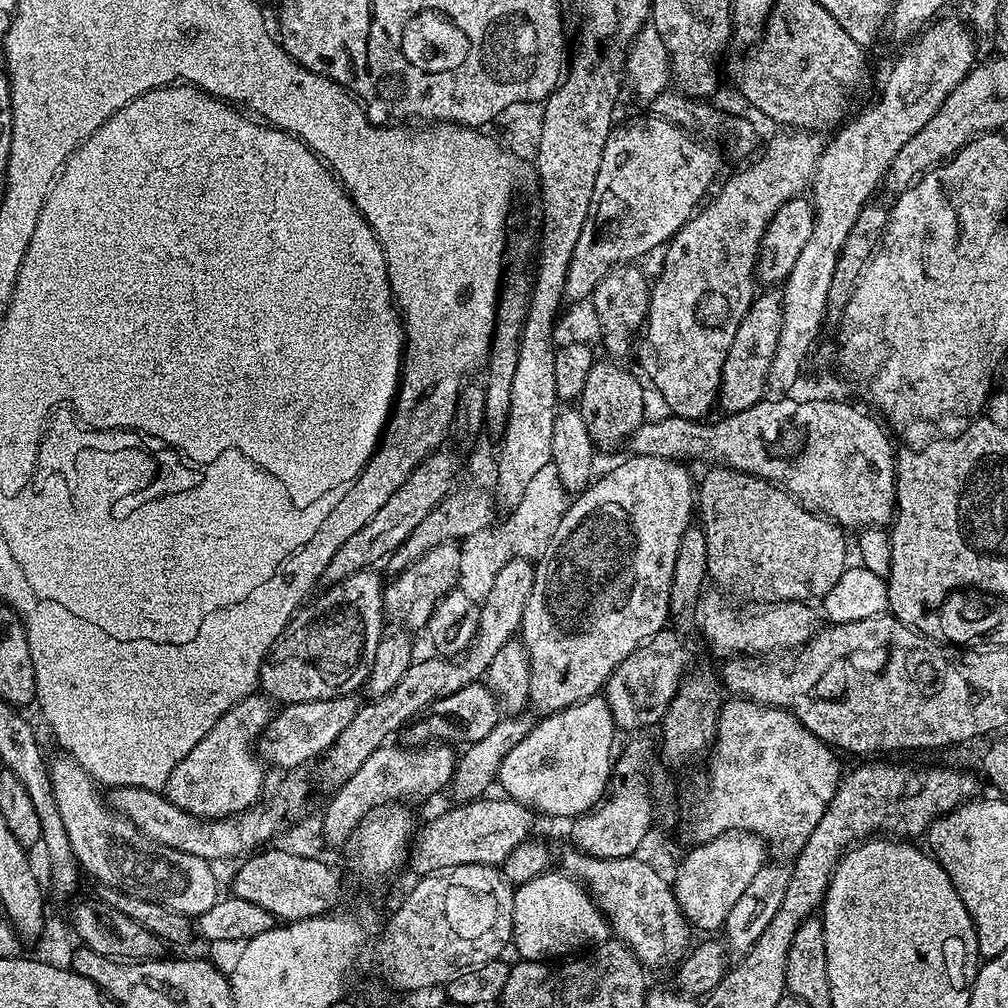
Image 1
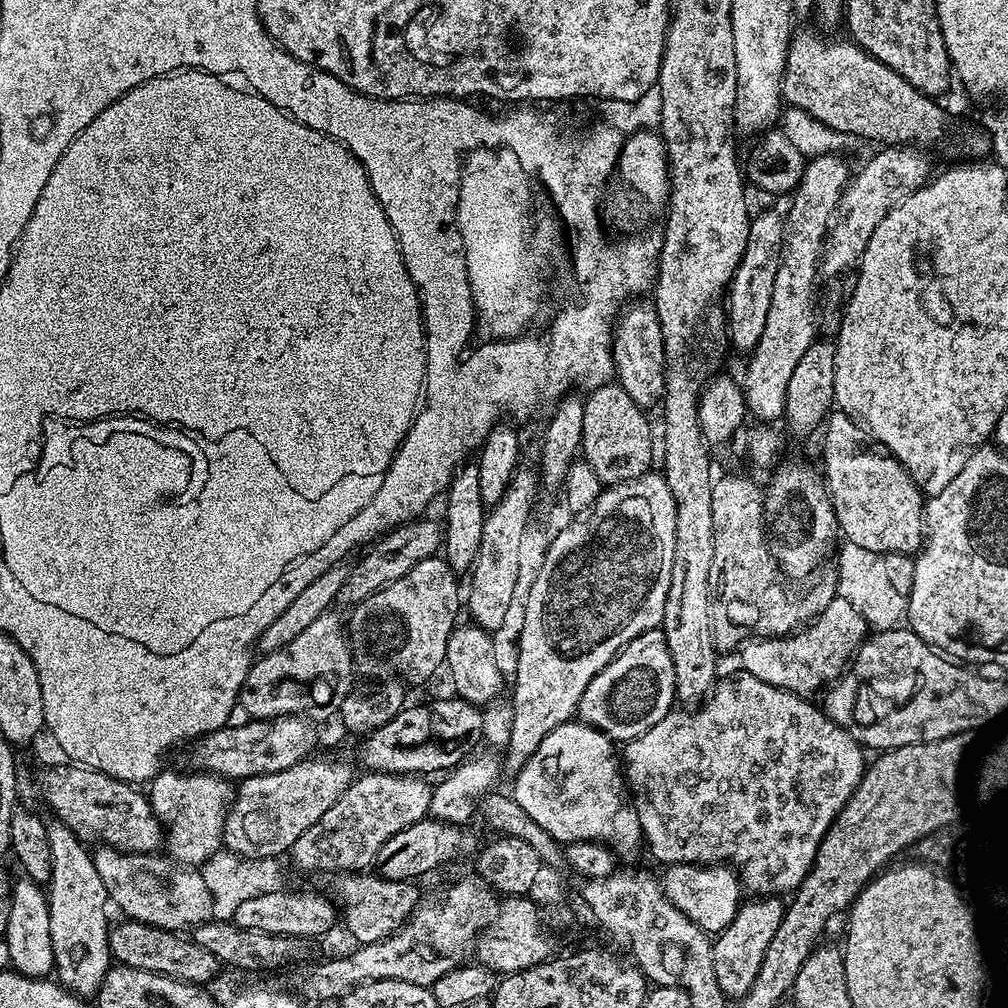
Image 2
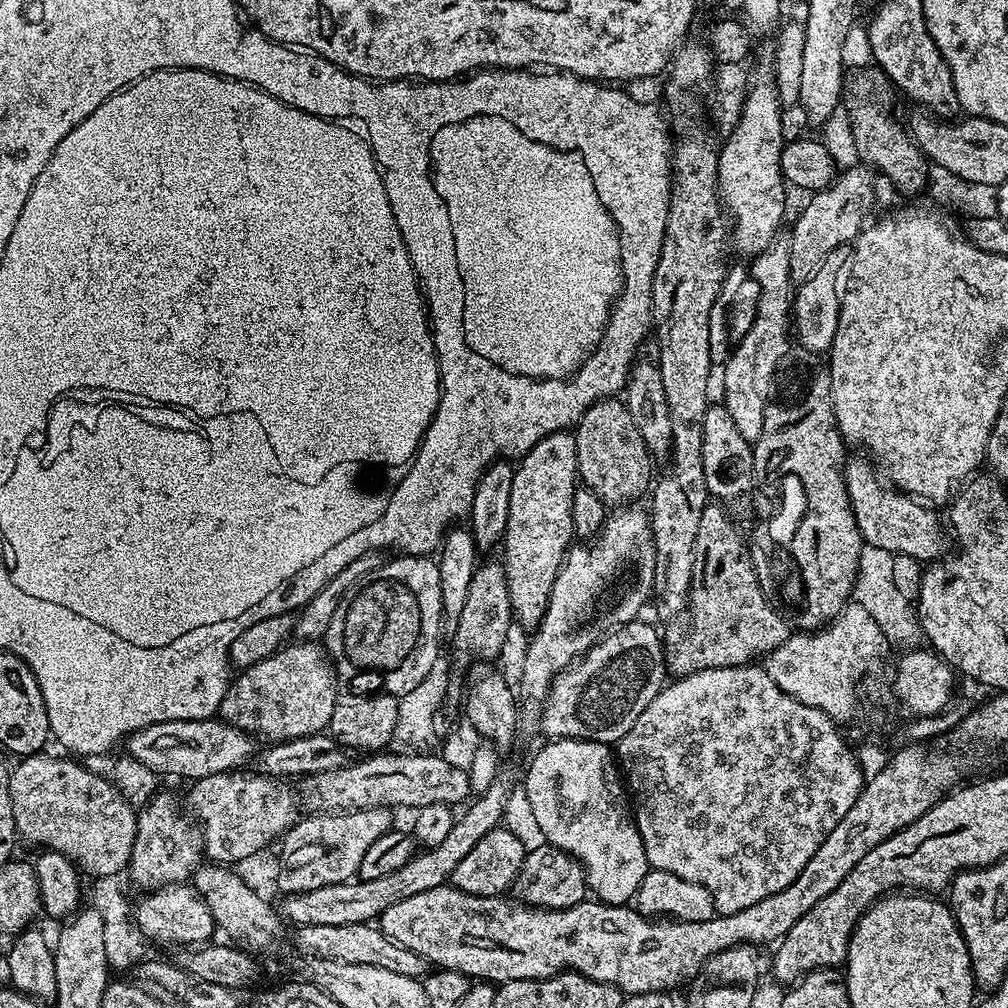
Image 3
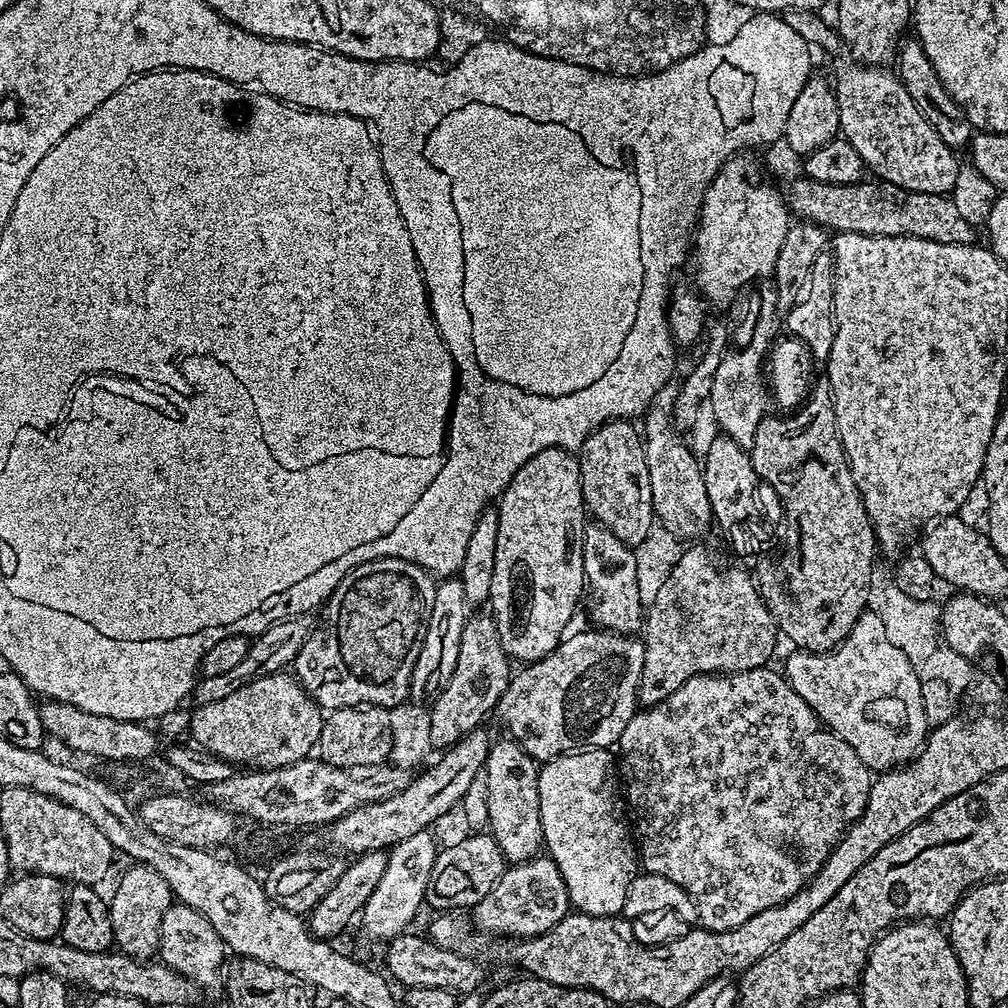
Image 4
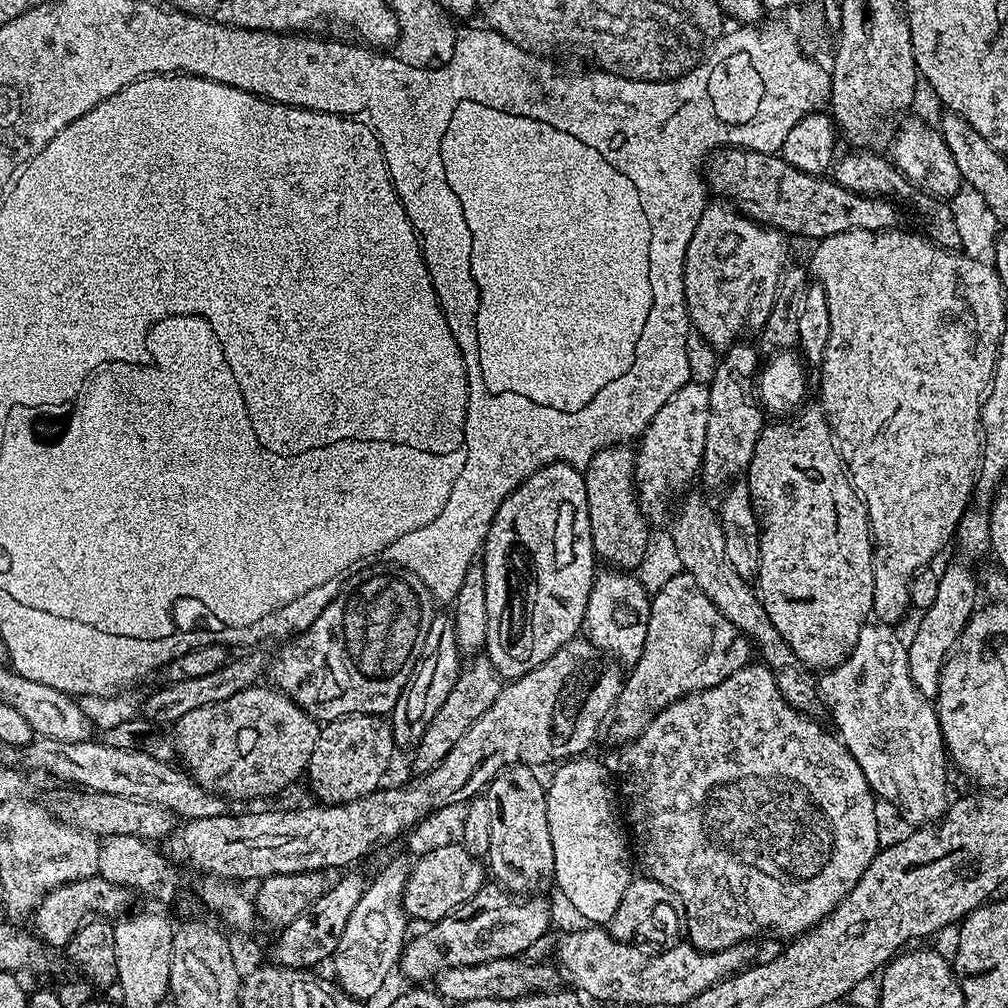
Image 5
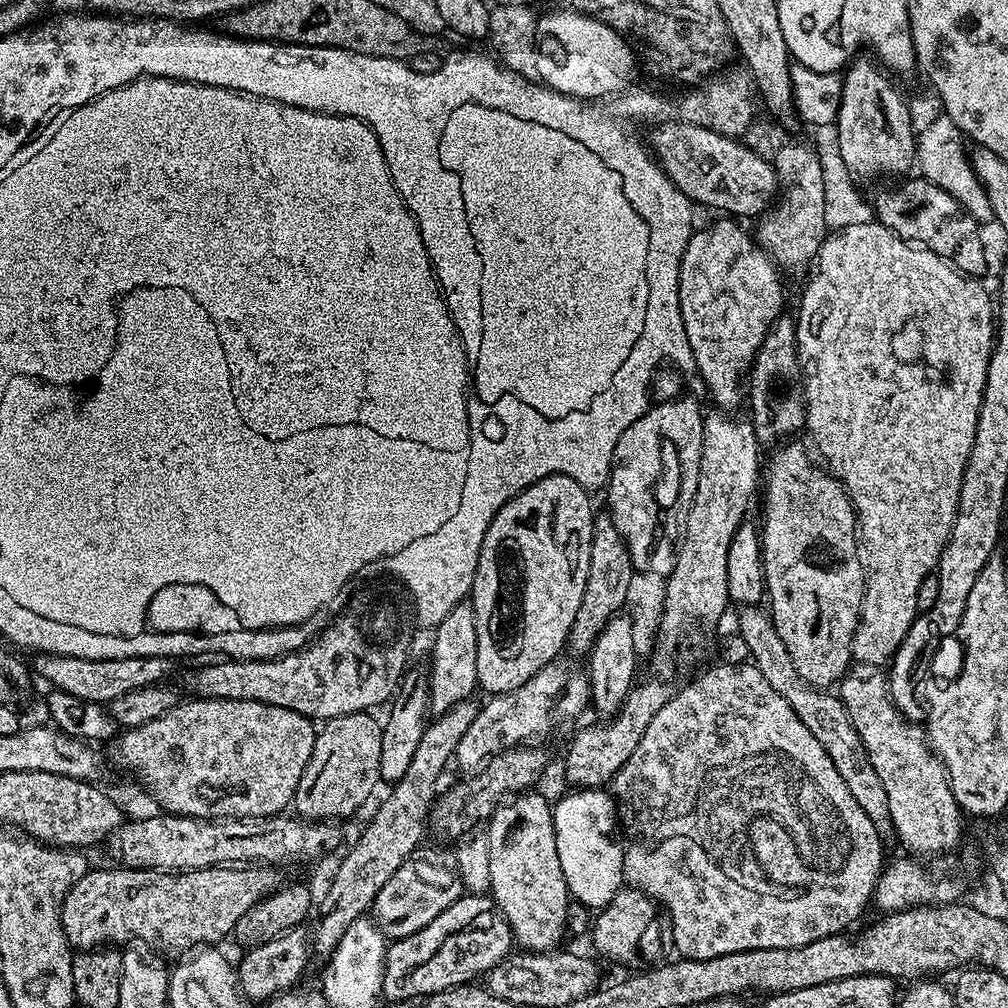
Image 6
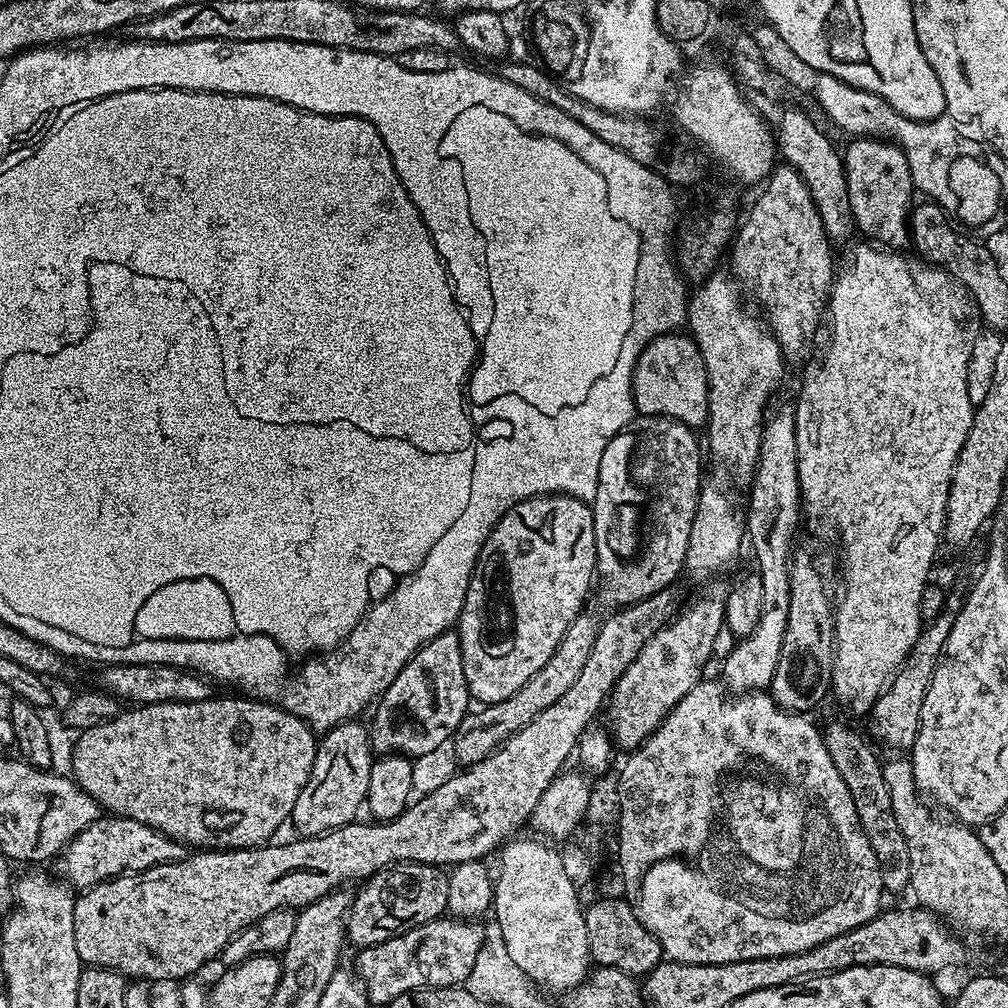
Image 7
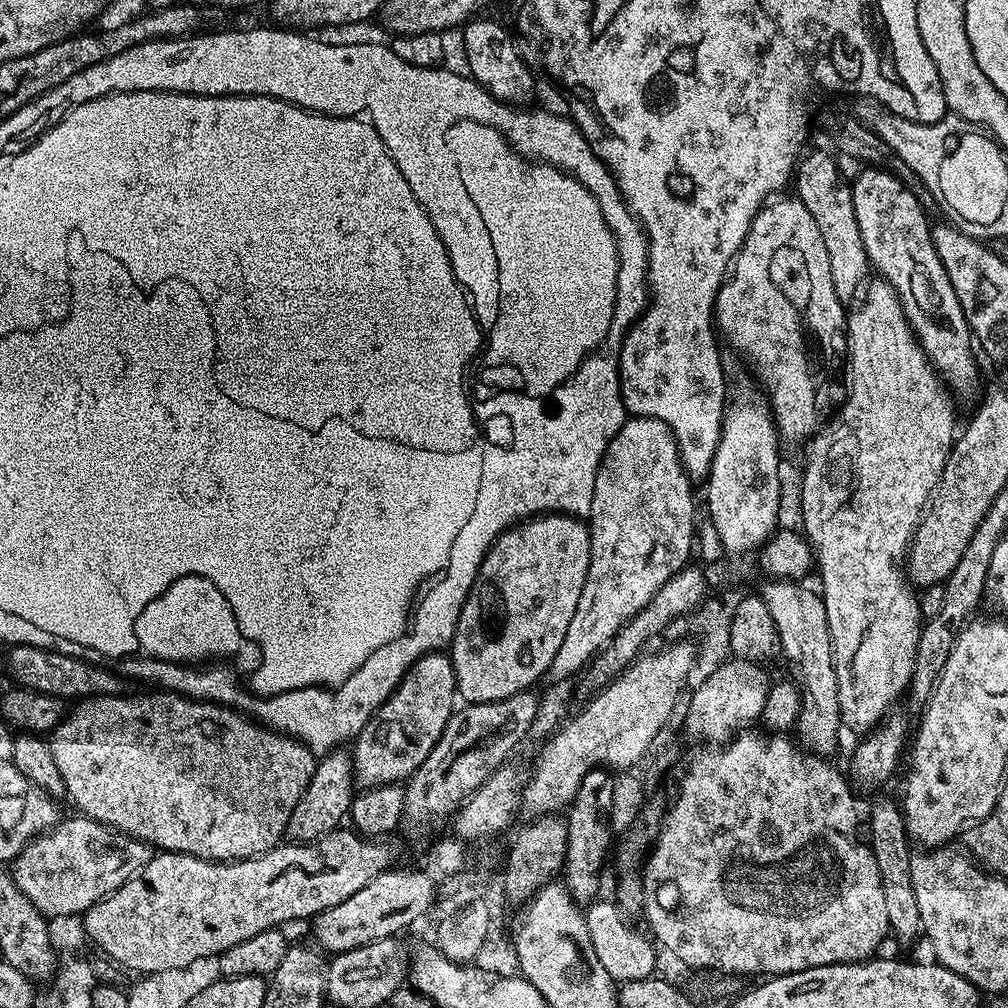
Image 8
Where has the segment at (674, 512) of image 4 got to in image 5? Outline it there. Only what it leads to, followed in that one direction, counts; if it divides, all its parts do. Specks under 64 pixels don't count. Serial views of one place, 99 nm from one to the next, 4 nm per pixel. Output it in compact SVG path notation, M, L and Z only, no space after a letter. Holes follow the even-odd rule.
M690 494L673 514L668 531L680 557L683 571L690 573L699 585L704 585L702 594L706 594L706 598L710 598L710 602L714 602L721 614L751 643L755 655L774 674L774 682L782 698L786 698L786 702L795 712L803 712L809 718L819 717L822 701L813 673L805 668L794 650L790 650L782 634L778 634L753 585L743 580L738 570L734 570L734 565L726 554L726 538L722 534L717 509L713 505L711 508L700 495Z

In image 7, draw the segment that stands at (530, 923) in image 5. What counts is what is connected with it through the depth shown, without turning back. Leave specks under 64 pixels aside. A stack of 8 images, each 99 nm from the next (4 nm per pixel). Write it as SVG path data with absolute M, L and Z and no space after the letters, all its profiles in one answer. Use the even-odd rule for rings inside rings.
M441 918L411 928L409 932L403 932L400 936L390 938L381 944L361 947L360 957L357 958L354 968L363 983L369 1001L373 1005L386 1006L394 998L398 998L398 994L406 994L415 988L450 988L463 985L474 967L479 950L482 949L484 927L483 923L473 922L471 919Z

